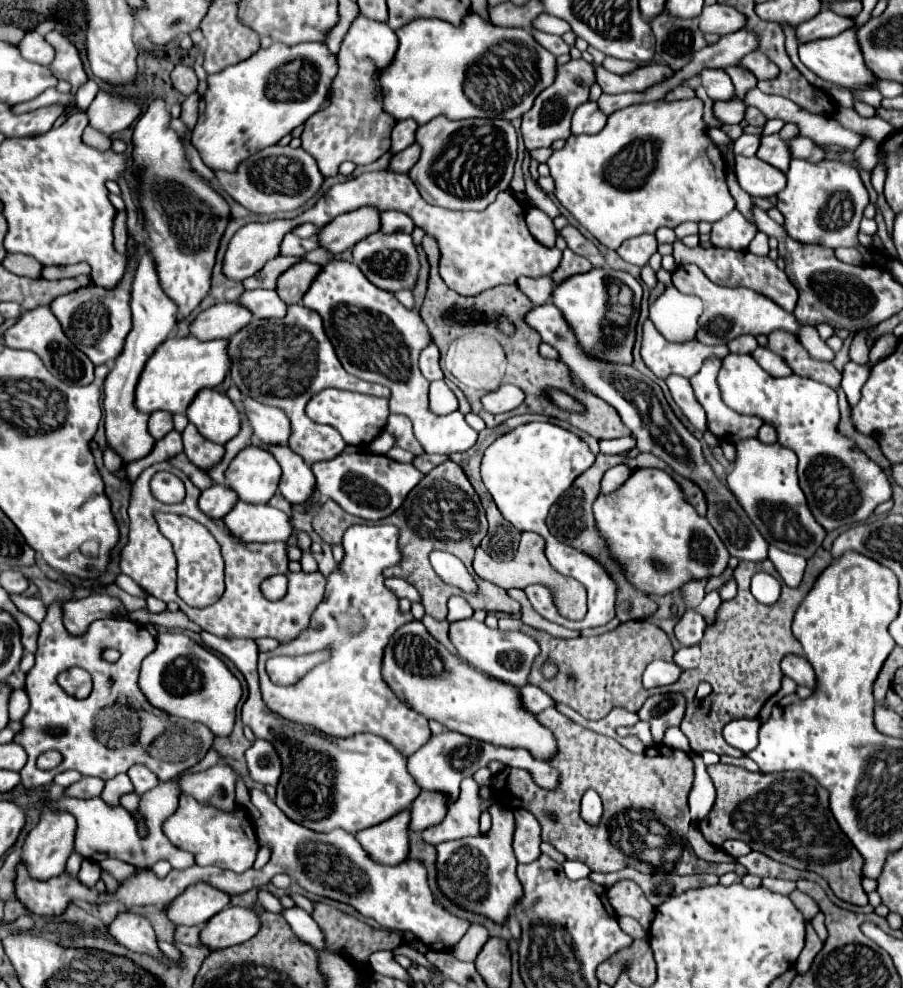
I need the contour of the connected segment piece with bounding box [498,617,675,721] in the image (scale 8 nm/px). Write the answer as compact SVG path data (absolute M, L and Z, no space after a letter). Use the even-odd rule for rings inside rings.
M504 617L498 621L500 631L520 631L532 635L540 645L542 653L536 657L532 671L528 675L528 683L546 691L554 701L570 705L586 719L602 719L610 713L614 705L620 705L632 713L636 713L644 701L654 695L652 689L642 687L642 673L646 665L660 657L672 657L675 650L670 639L652 623L646 621L628 621L620 623L614 631L608 631L598 637L576 637L576 639L556 639L544 631L532 629L524 625L516 617ZM550 657L558 663L560 673L552 681L544 681L540 675L542 661Z

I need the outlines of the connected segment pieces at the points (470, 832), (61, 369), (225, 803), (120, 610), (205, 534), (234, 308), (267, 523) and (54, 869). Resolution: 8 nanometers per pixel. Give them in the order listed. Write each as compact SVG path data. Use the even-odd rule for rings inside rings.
M466 777L462 781L460 789L462 789L460 797L448 809L444 821L422 831L424 843L438 845L438 843L444 843L444 841L456 841L456 839L462 839L462 837L480 835L478 819L480 819L482 811L486 811L492 801L488 801L488 803L480 801L480 797L478 797L480 787L472 777Z
M38 307L32 311L24 311L22 317L4 333L4 345L12 347L12 349L28 349L32 353L36 353L44 367L58 379L62 381L70 381L76 385L90 385L94 381L94 365L92 361L76 349L76 345L70 343L70 339L64 335L58 319L52 315L50 307Z
M214 765L200 773L182 773L176 777L180 795L194 797L200 805L216 807L224 813L236 809L234 783L236 773L230 765Z
M90 595L86 599L62 603L62 621L72 635L84 633L92 621L104 617L126 617L126 611L118 599L108 595Z
M156 512L161 533L172 541L174 555L178 559L178 595L192 607L206 607L216 603L224 593L224 561L220 545L202 524L189 517Z
M218 303L218 305L204 309L190 323L190 335L200 341L230 339L250 319L252 319L252 315L248 315L248 311L244 311L244 307L240 307L236 303Z
M238 501L224 517L228 531L244 543L286 541L292 533L288 515L270 505L250 505Z
M44 811L40 817L40 823L28 833L24 847L22 847L22 865L26 867L28 875L36 881L42 879L52 879L58 877L60 873L64 873L66 861L72 855L72 839L74 839L74 829L76 821L72 819L72 815L64 815L64 813L48 813Z

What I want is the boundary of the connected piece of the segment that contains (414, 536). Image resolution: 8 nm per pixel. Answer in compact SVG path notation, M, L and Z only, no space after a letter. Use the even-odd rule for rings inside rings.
M446 461L440 467L432 469L406 497L402 507L388 517L390 525L396 525L400 529L398 547L402 553L402 561L394 567L384 569L384 577L400 577L414 585L418 593L422 595L422 605L426 609L426 615L434 617L436 621L444 621L446 617L446 603L452 595L464 595L462 591L456 591L456 587L448 587L440 577L432 571L428 555L434 549L448 551L462 559L466 569L474 573L472 559L474 551L484 539L488 531L488 521L484 515L484 507L480 505L480 499L470 485L464 471L452 463Z

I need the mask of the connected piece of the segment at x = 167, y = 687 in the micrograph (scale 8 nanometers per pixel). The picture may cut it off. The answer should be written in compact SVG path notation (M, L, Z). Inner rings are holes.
M162 631L156 637L156 653L148 655L140 671L140 689L148 701L170 715L204 723L216 737L230 735L236 717L236 705L242 697L238 679L208 649L182 633Z

